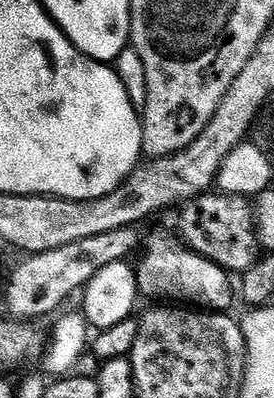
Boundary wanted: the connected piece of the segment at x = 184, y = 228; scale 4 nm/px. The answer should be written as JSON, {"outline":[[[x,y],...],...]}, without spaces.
{"outline":[[[207,193],[181,208],[176,223],[177,236],[183,246],[202,256],[225,271],[243,275],[257,262],[257,228],[254,226],[254,211],[243,195]]]}

